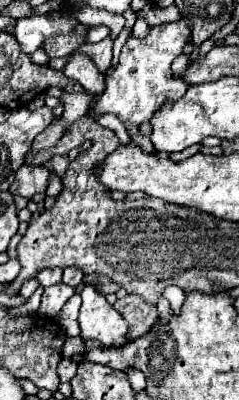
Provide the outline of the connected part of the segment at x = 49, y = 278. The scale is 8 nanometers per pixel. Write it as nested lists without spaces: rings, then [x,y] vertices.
[[[46,268],[46,270],[40,270],[38,274],[36,274],[36,280],[40,282],[40,286],[44,286],[44,288],[48,288],[48,286],[54,286],[54,284],[58,284],[62,278],[62,270],[60,268]]]

